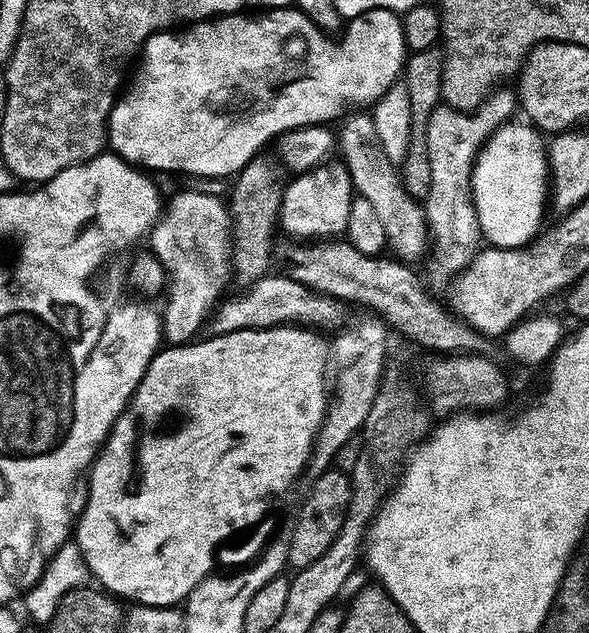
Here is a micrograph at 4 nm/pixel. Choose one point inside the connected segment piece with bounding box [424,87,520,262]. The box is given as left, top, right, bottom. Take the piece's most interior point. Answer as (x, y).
(450, 214)

